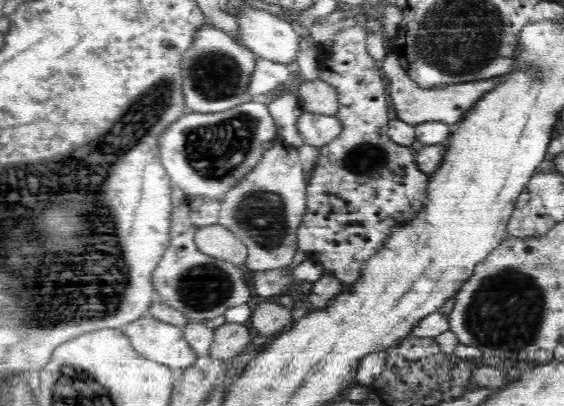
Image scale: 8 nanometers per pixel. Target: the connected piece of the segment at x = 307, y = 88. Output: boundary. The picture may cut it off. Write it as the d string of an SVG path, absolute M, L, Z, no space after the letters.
M321 79L304 80L299 86L299 100L303 111L333 115L338 109L337 91Z

